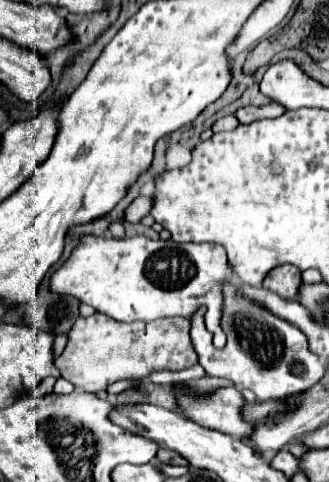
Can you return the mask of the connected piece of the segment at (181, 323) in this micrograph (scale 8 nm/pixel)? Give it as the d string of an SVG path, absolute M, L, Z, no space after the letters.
M101 312L89 318L81 316L73 324L65 352L55 360L55 366L65 380L83 392L101 392L109 384L125 378L147 378L155 370L183 370L197 364L189 330L191 322L183 318L123 324Z

